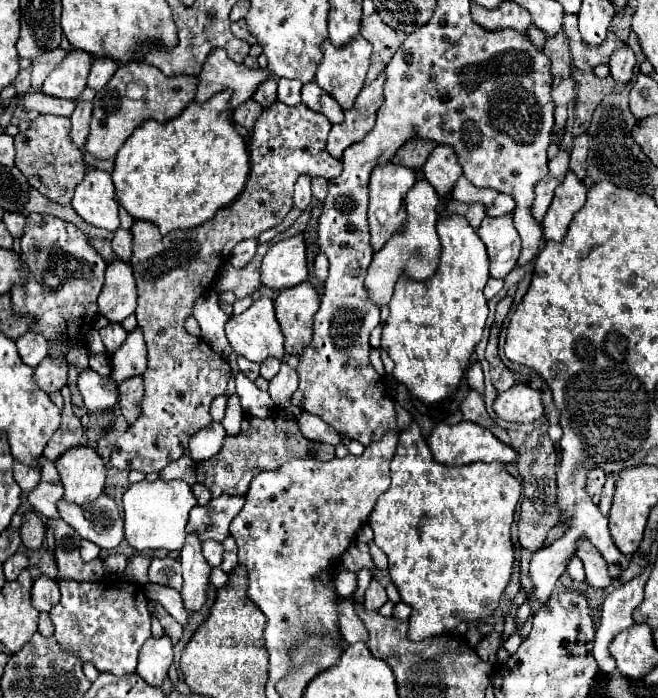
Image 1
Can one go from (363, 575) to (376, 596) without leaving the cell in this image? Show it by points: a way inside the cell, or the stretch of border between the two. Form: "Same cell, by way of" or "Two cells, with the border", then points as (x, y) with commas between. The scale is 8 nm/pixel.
Two cells, with the border (363, 604), (365, 601), (365, 594), (367, 588), (369, 588), (369, 584), (371, 584), (371, 580), (373, 579), (373, 577)

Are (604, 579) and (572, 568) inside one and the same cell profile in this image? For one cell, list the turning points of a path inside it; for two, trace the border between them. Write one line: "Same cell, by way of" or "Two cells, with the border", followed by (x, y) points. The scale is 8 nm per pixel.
Two cells, with the border (574, 555), (577, 555), (581, 559), (581, 562), (583, 562), (584, 564), (584, 571), (586, 576), (585, 581)

